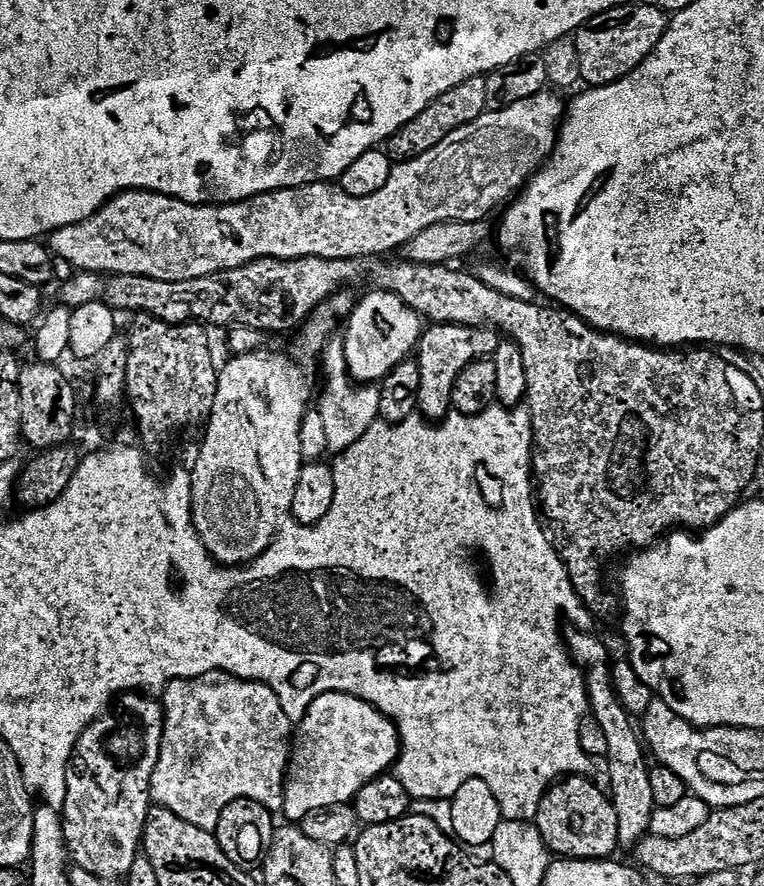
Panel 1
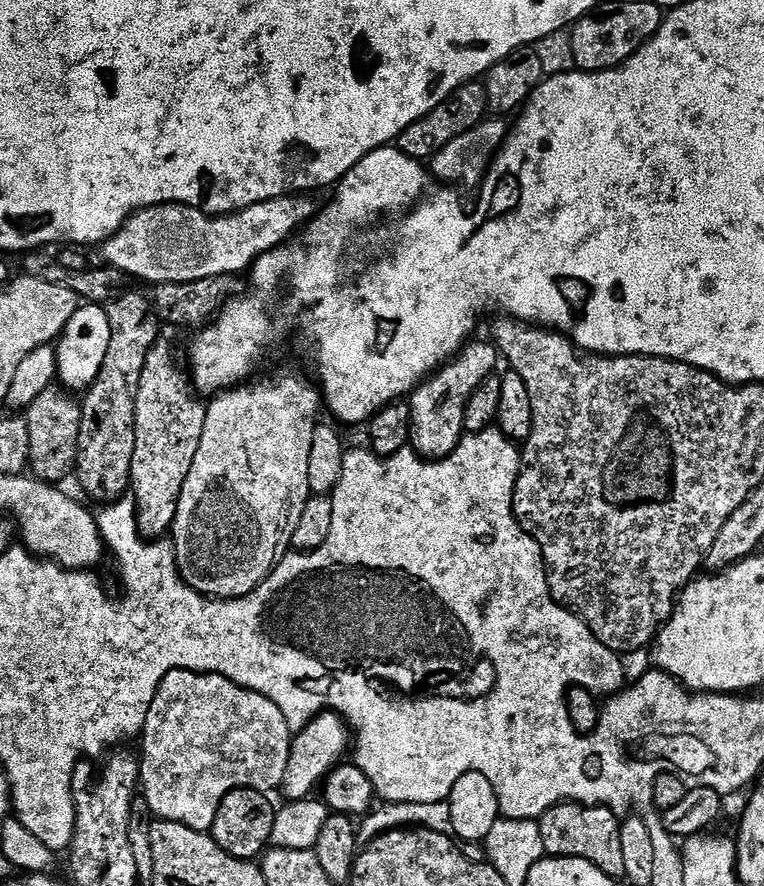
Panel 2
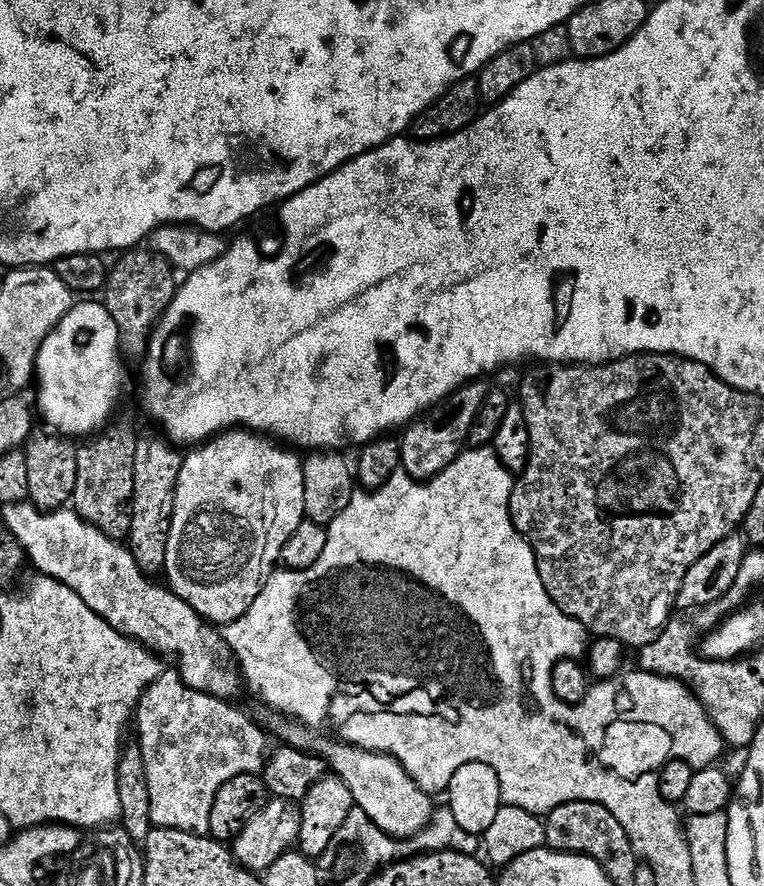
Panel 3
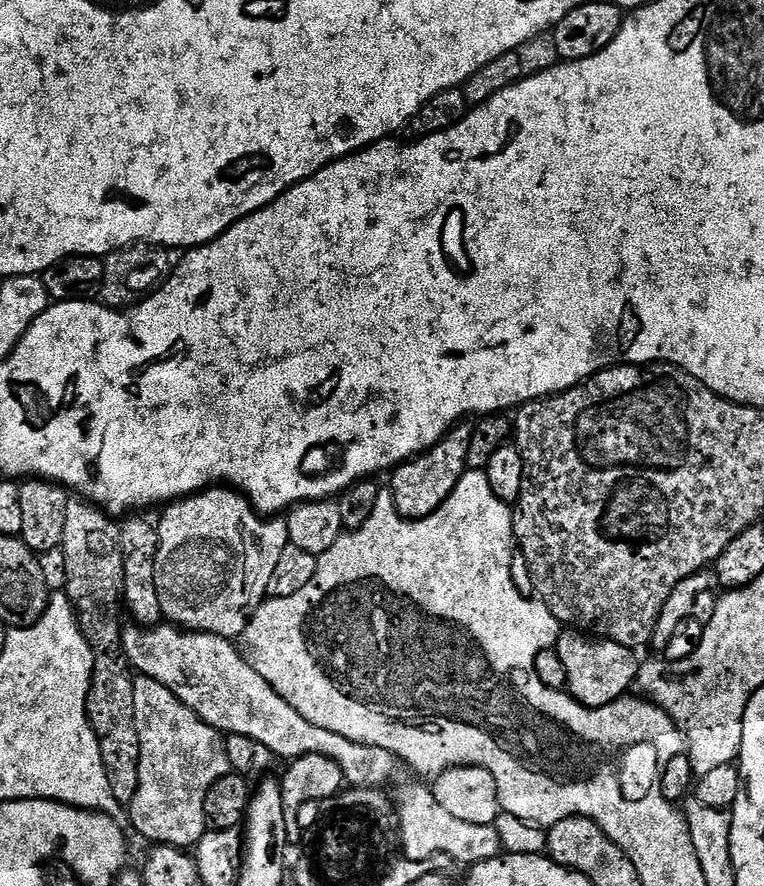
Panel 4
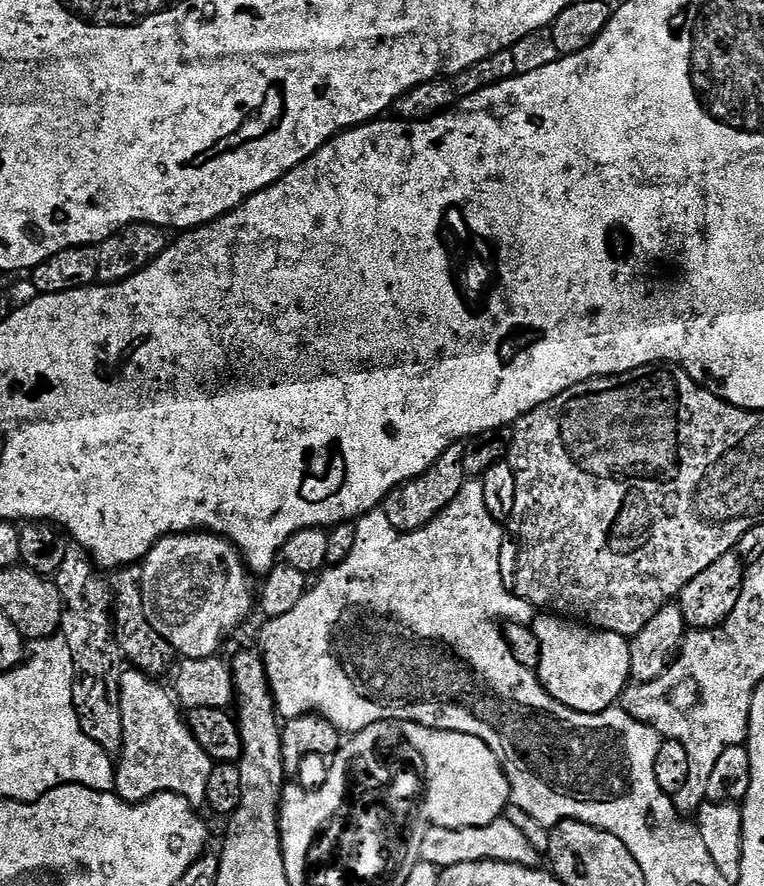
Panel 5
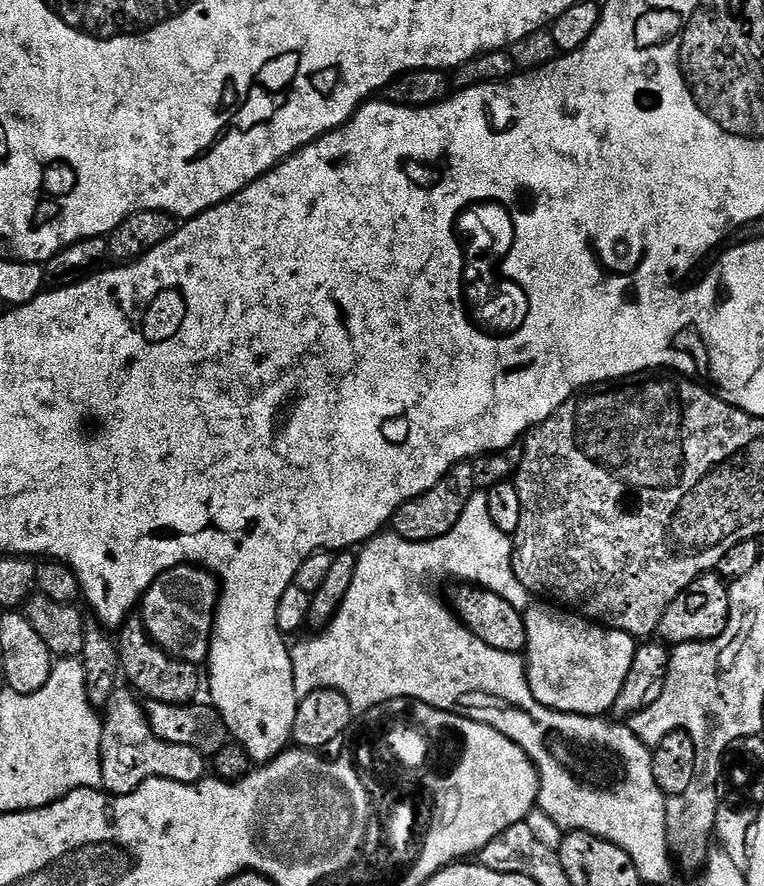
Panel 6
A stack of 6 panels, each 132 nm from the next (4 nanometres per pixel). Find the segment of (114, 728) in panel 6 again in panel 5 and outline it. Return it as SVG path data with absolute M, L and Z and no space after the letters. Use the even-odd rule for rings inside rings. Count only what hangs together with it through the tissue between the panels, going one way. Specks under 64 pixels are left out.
M125 671L120 680L121 716L124 723L124 747L116 768L114 791L128 804L140 804L163 792L173 792L186 798L193 806L200 806L207 801L208 783L214 767L214 761L202 750L189 730L185 717L174 699L173 693L159 688L157 681L145 672Z

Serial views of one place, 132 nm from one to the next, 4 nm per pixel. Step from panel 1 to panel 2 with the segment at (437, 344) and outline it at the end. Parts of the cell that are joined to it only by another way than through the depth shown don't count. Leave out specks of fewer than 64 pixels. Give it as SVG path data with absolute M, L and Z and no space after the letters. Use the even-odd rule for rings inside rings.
M473 339L464 345L451 360L440 365L435 372L420 381L410 393L410 447L412 451L423 456L425 460L445 460L459 446L464 439L464 415L466 414L466 402L470 402L470 394L486 382L497 371L496 363L501 363L502 357L499 348L487 339Z

